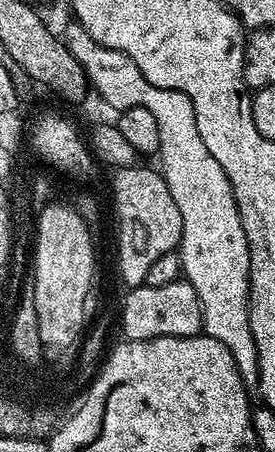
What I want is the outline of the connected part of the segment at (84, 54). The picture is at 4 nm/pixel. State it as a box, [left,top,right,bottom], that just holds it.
[61,20,259,392]

